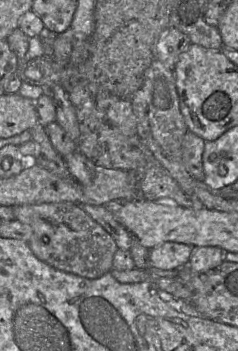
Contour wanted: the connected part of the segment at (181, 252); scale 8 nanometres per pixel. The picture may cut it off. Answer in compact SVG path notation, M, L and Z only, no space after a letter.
M166 241L149 250L150 266L161 270L179 270L187 265L193 248L188 244Z

